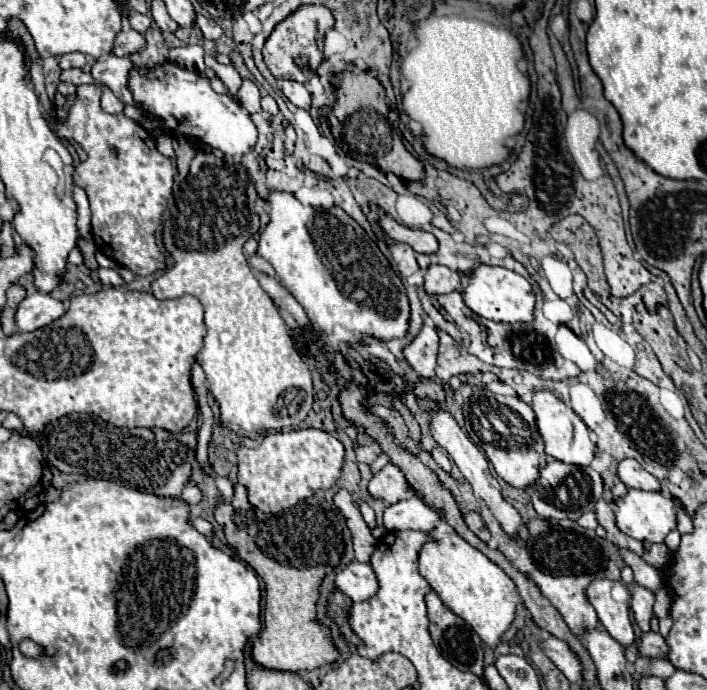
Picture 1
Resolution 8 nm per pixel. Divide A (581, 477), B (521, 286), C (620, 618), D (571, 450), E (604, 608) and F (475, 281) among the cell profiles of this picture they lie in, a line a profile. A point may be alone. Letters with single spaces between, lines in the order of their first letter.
A
B F
C E
D

